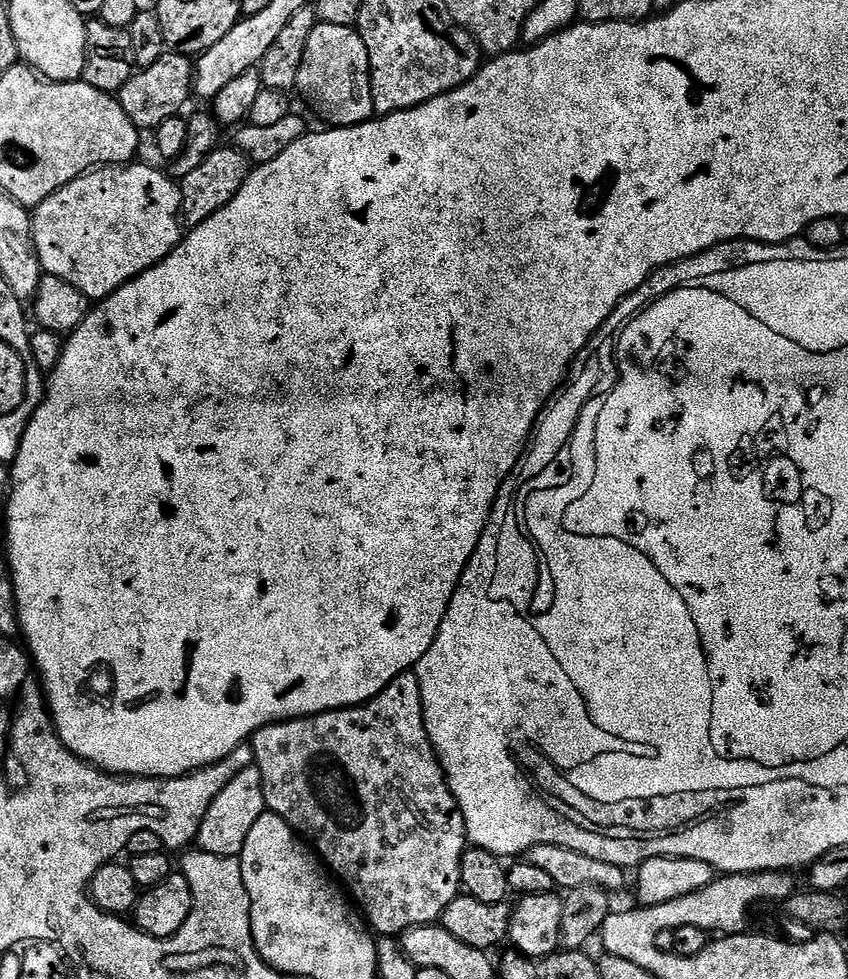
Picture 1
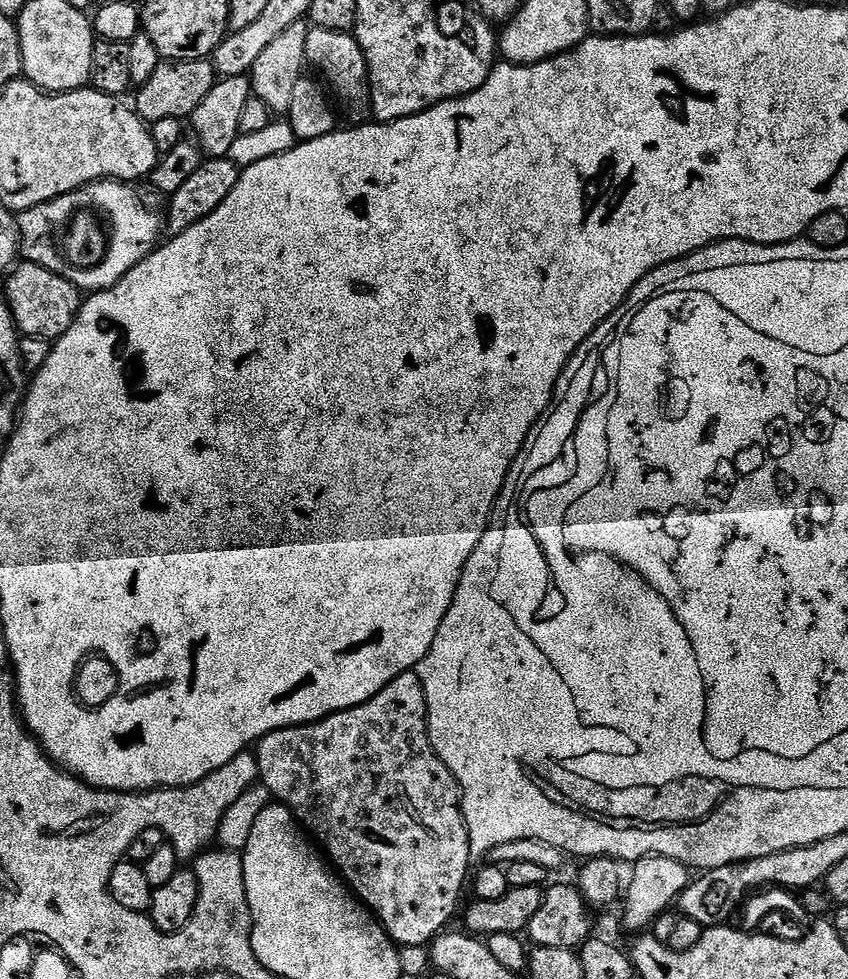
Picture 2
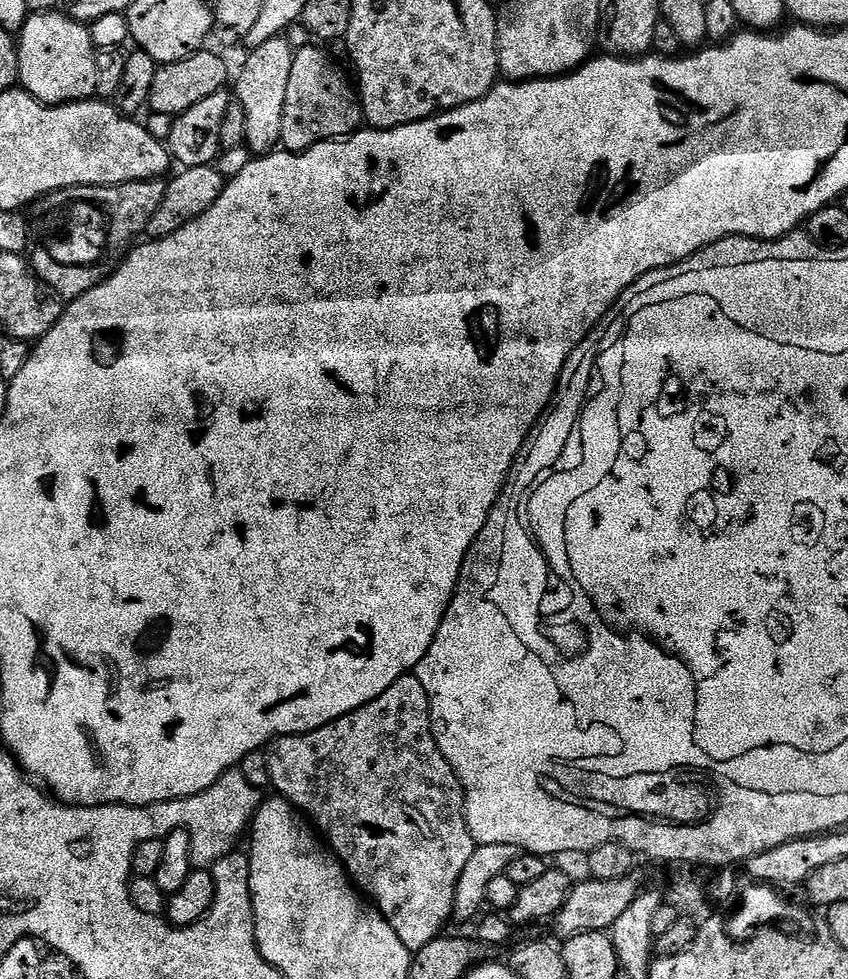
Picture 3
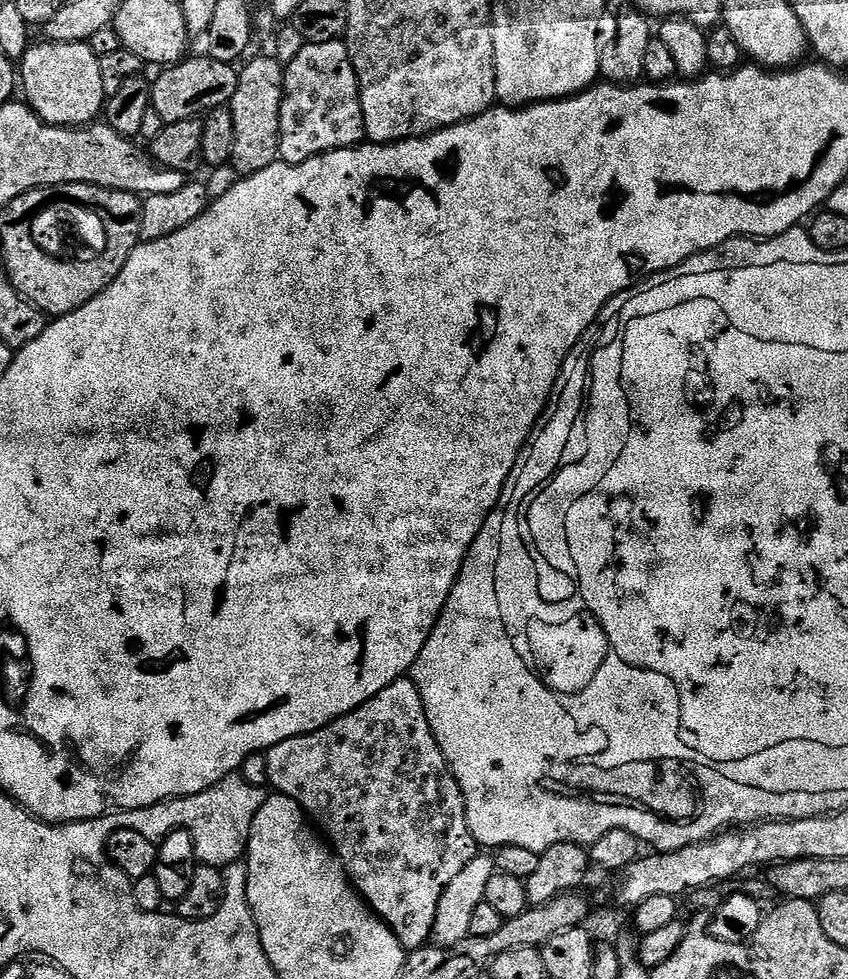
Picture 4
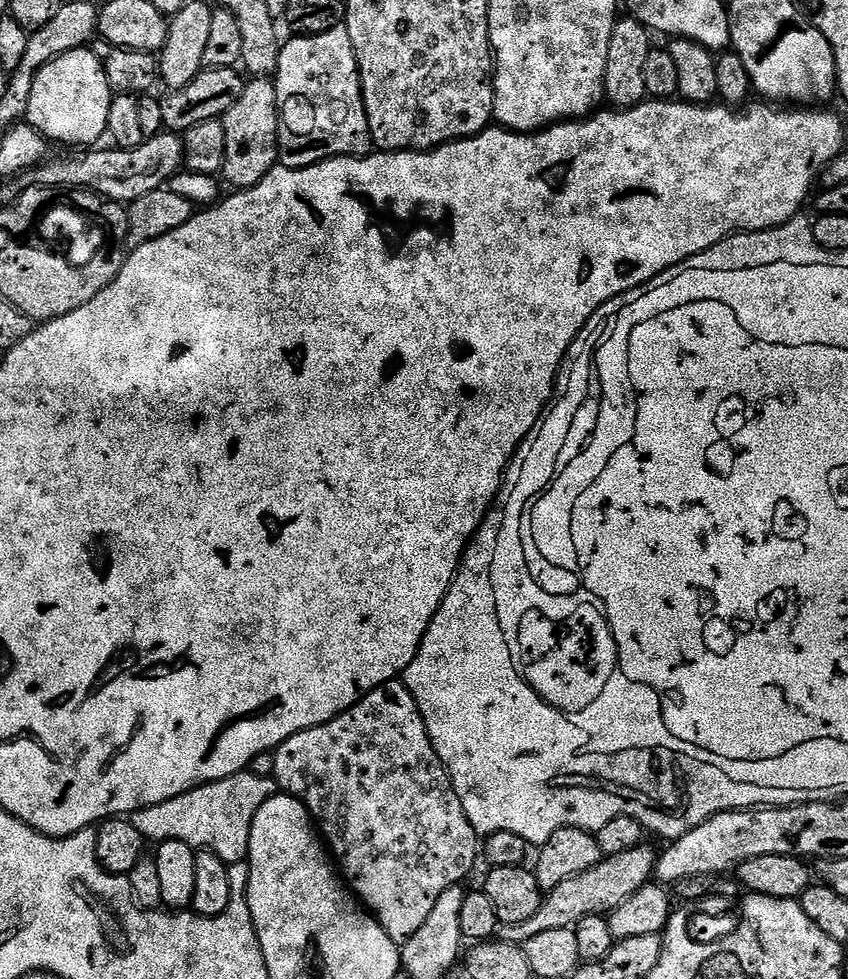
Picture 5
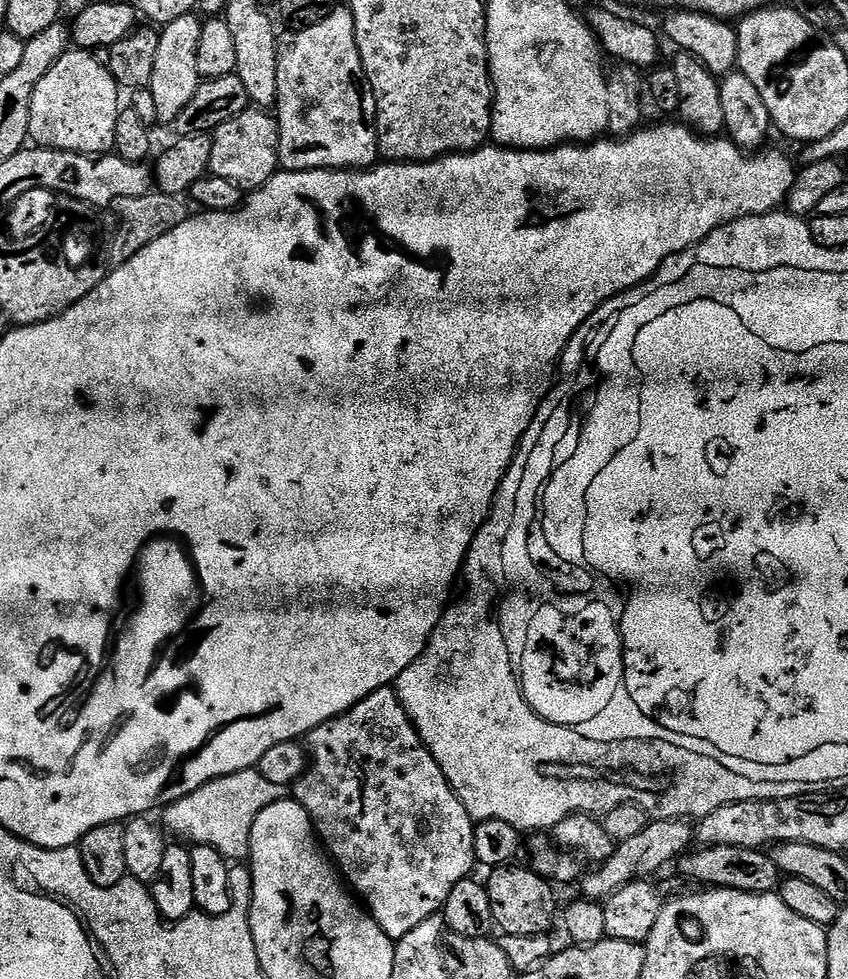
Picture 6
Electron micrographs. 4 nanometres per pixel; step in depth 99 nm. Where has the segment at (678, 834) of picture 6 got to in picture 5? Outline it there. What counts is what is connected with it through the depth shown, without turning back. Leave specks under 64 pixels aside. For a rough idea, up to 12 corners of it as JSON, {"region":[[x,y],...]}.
{"region":[[657,849],[614,854],[547,893],[503,929],[523,946],[546,930],[607,917],[653,879]]}

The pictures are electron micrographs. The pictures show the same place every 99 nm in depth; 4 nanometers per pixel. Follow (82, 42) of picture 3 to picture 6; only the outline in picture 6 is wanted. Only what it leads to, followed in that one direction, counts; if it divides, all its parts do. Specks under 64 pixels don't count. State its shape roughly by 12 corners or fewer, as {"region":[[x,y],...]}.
{"region":[[88,50],[34,86],[33,145],[115,149],[122,89]]}

